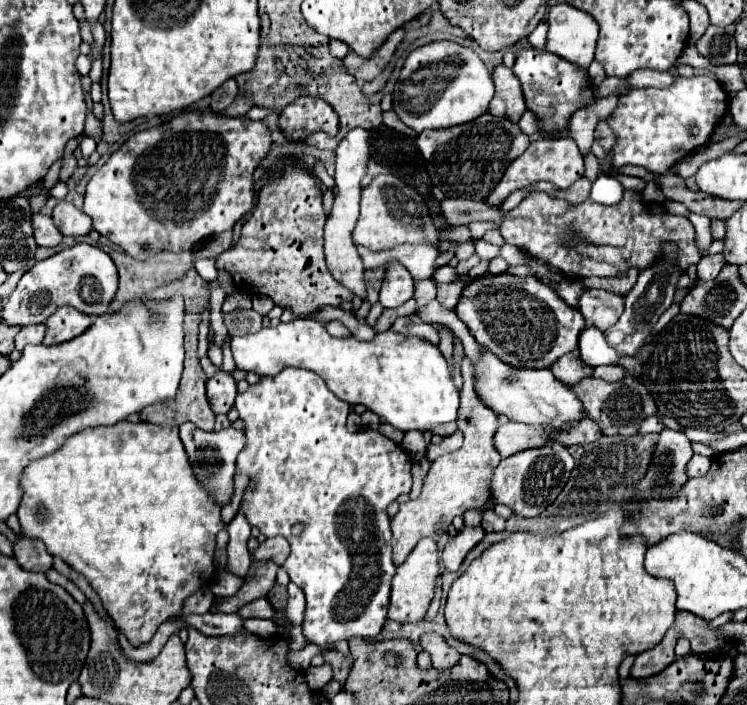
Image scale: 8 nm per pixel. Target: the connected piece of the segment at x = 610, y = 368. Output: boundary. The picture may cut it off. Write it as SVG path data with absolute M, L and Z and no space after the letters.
M606 365L606 367L594 367L594 375L592 377L598 377L598 379L604 379L604 381L620 381L622 377L626 377L626 369L622 369L620 365Z

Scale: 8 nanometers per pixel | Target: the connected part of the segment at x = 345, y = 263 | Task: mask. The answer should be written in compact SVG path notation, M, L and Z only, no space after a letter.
M352 129L346 139L336 149L336 201L332 207L332 215L326 219L324 227L324 249L326 249L326 263L330 273L336 281L340 281L344 287L348 287L354 295L362 297L366 295L364 287L364 263L358 255L356 243L352 243L352 231L358 219L358 205L360 205L360 181L366 175L366 167L370 161L370 149L372 149L372 137L366 129Z

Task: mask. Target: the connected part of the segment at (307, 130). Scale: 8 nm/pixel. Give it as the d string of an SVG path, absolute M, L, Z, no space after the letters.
M300 97L280 113L280 131L292 143L306 141L312 133L324 131L336 137L340 121L336 111L320 97Z

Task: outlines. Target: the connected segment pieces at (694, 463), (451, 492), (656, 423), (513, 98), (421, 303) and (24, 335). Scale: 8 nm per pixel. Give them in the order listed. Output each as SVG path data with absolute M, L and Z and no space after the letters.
M694 455L692 461L688 461L688 477L700 477L710 469L710 457Z
M468 357L460 359L460 373L464 379L464 389L460 395L460 411L458 411L456 425L458 425L458 431L462 431L464 435L464 443L458 451L442 455L436 461L432 461L424 481L422 495L414 501L410 499L408 503L400 505L398 515L392 519L390 523L392 549L394 549L392 561L396 567L404 563L408 553L416 547L416 543L422 537L440 539L456 515L464 515L468 509L482 507L490 499L492 471L498 467L502 459L492 445L492 437L498 427L498 415L490 407L484 407L484 403L480 403L480 397L476 395L472 385L474 379L472 379L472 367Z
M652 415L652 417L648 417L646 421L640 423L638 433L640 433L640 435L646 435L646 433L660 433L662 429L664 429L664 425L660 423L660 419L658 419L656 415Z
M498 65L492 71L492 81L496 85L496 93L490 101L488 113L496 115L496 117L506 117L516 123L522 117L522 113L526 111L518 77L506 65Z
M424 279L424 283L414 283L414 299L416 313L420 313L432 299L436 299L436 283L432 279Z
M28 325L22 327L20 333L16 335L16 349L22 351L24 345L40 345L46 333L46 325Z

